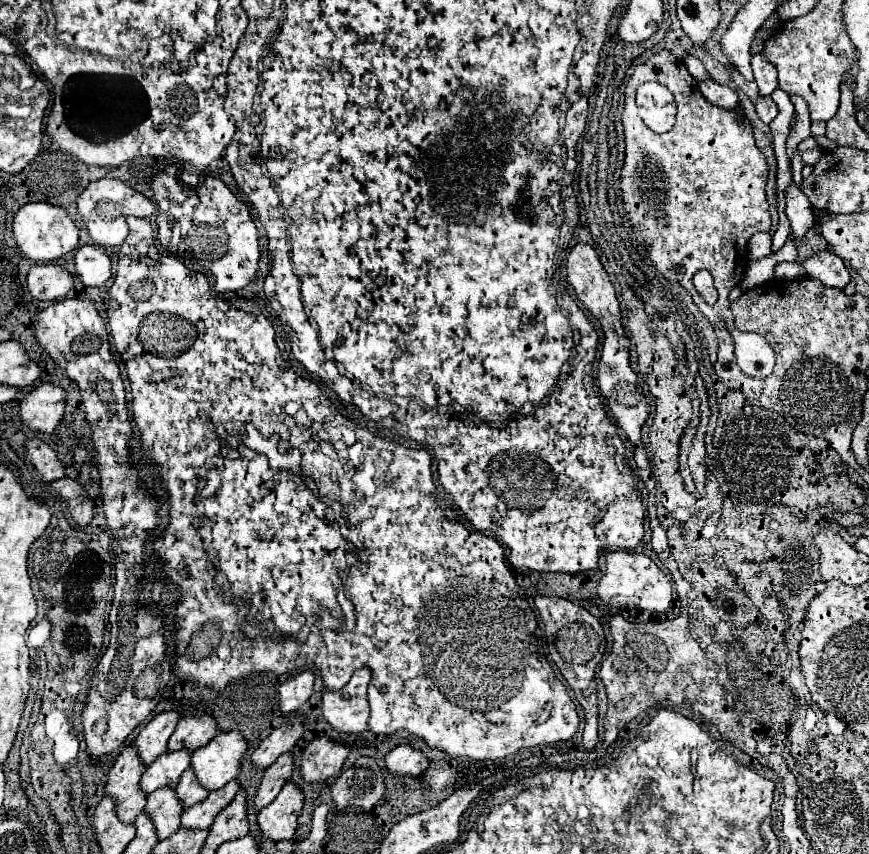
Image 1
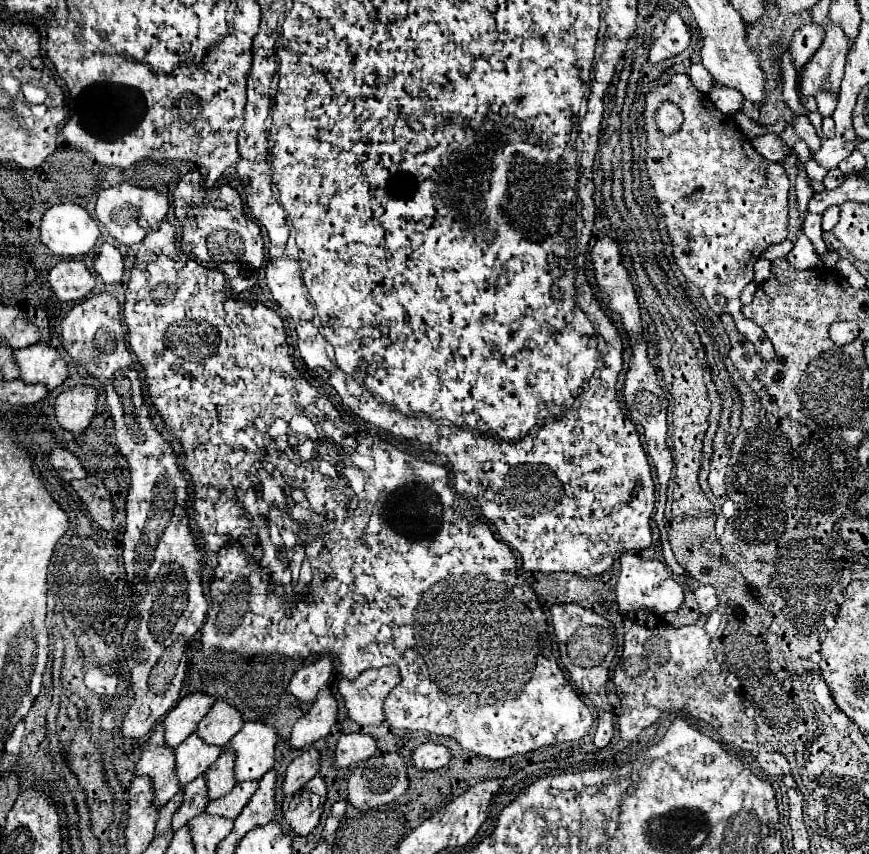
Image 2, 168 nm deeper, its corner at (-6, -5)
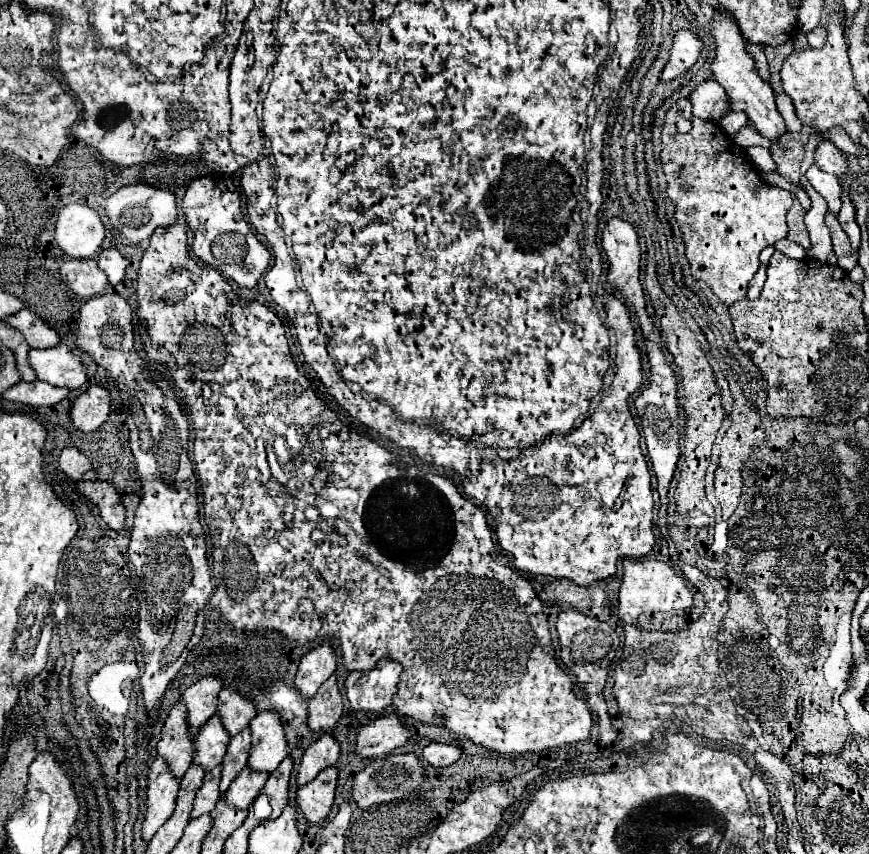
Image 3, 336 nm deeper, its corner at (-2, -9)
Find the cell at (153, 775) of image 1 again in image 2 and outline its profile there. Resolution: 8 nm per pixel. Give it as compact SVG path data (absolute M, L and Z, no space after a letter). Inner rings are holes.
M191 734L175 748L175 776L181 786L195 780L221 754L219 746L207 746L197 734Z

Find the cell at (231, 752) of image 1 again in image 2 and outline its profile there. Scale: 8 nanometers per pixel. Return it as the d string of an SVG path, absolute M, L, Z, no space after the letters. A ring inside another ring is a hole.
M245 722L243 728L223 746L235 756L235 782L259 780L275 762L277 734L261 722Z

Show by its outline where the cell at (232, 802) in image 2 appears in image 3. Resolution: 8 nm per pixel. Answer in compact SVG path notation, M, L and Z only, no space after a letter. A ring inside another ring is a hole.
M245 768L229 786L225 792L225 798L239 808L249 808L253 800L261 794L261 788L265 786L271 772L255 772L251 768Z

